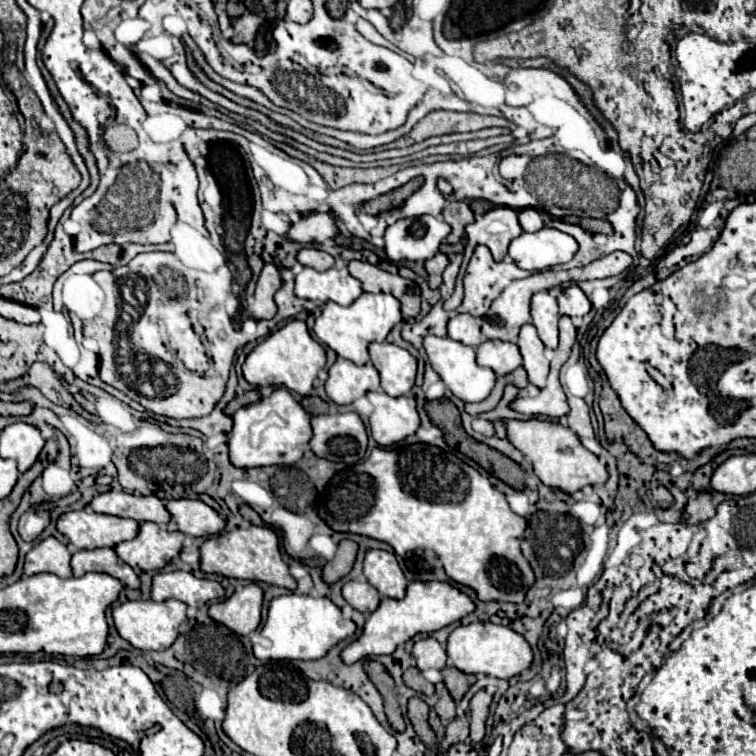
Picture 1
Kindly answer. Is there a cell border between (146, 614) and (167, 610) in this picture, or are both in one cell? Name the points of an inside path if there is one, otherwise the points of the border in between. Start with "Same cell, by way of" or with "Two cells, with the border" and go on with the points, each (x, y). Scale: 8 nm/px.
Same cell, by way of (156, 611)

